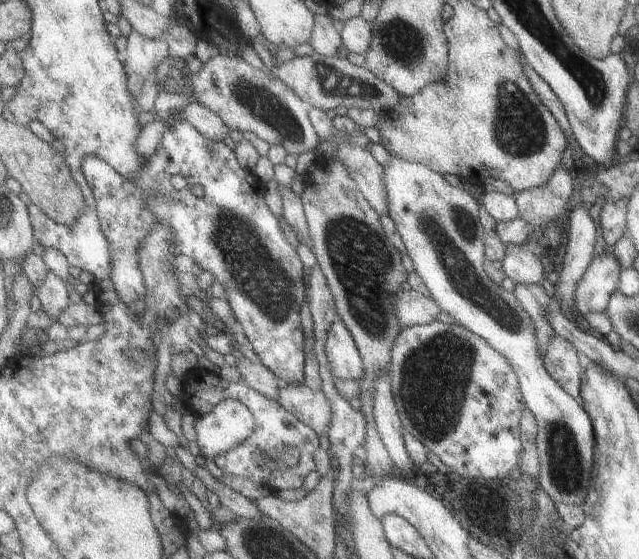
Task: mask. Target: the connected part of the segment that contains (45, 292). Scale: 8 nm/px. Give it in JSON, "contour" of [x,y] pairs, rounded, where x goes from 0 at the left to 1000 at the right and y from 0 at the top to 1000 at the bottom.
{"contour":[[[86,487],[77,490],[77,497],[61,512],[59,530],[66,540],[66,555],[69,555],[83,572],[92,576],[99,556],[111,547],[111,519],[108,508],[89,494]]]}

